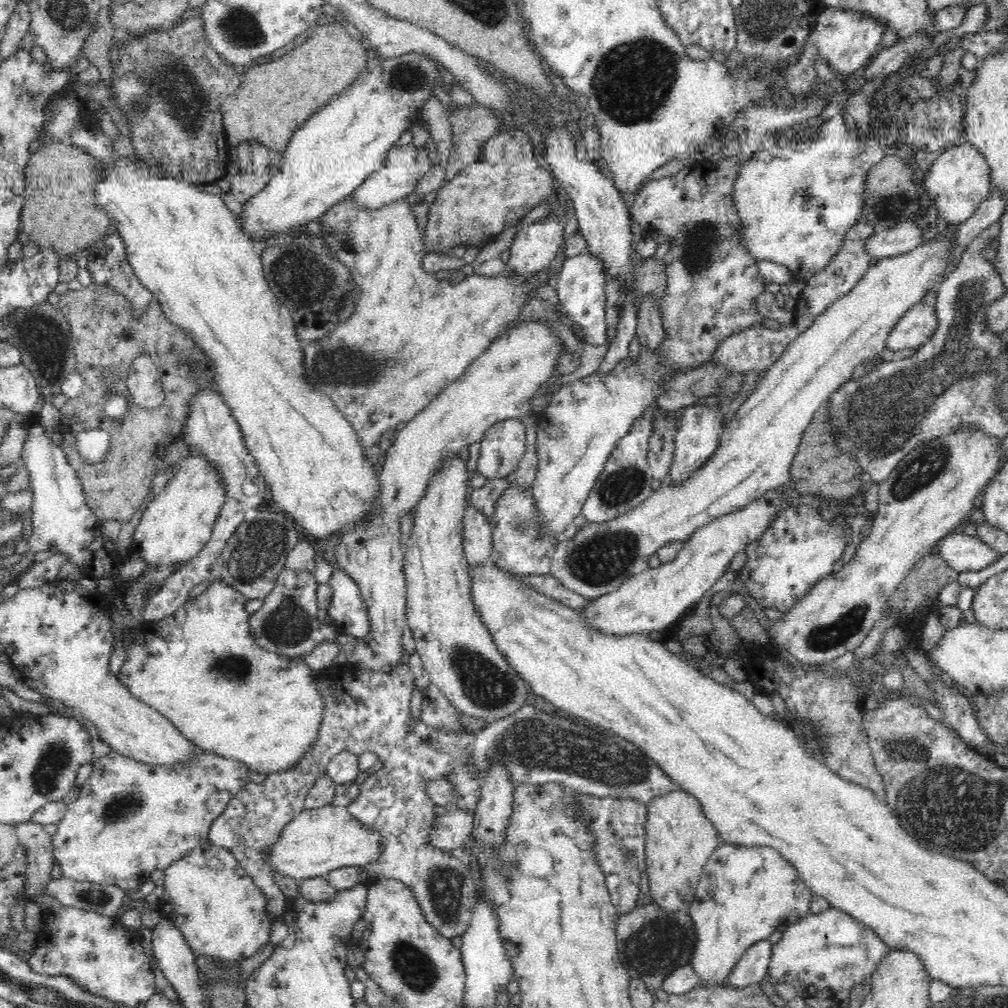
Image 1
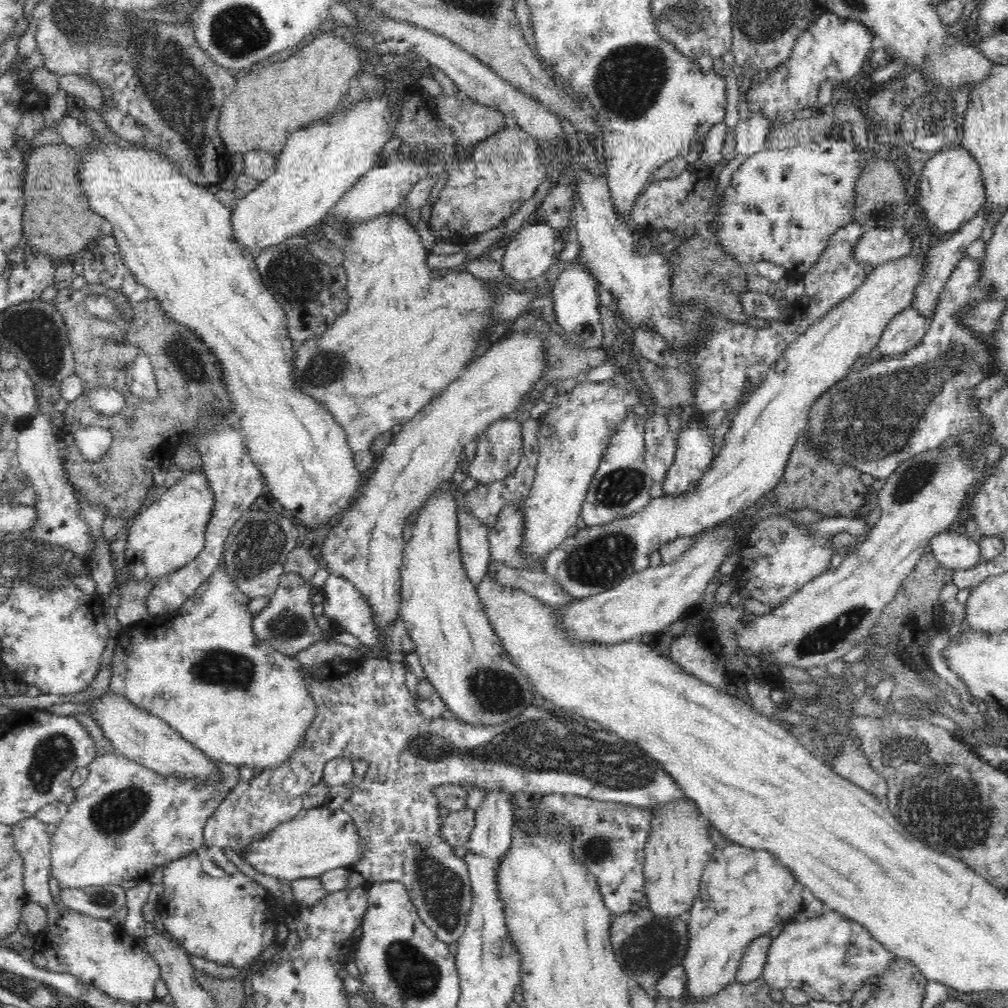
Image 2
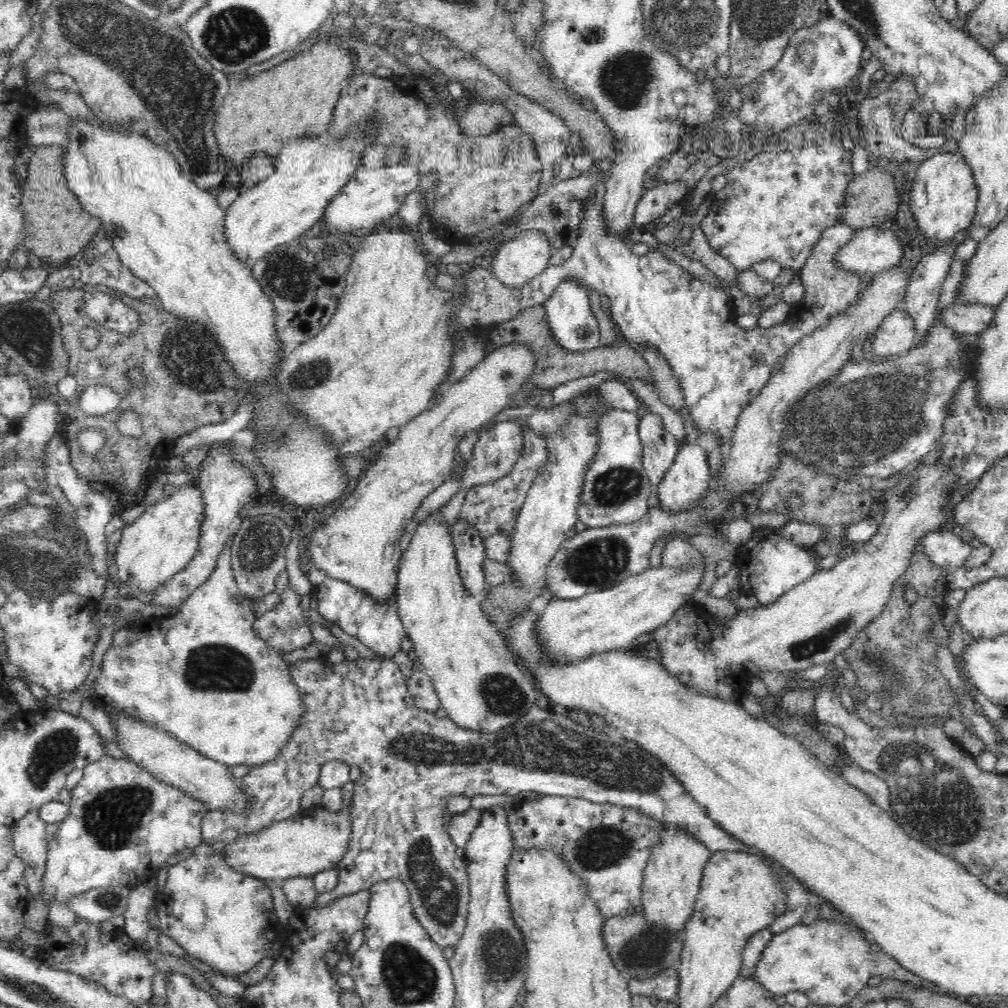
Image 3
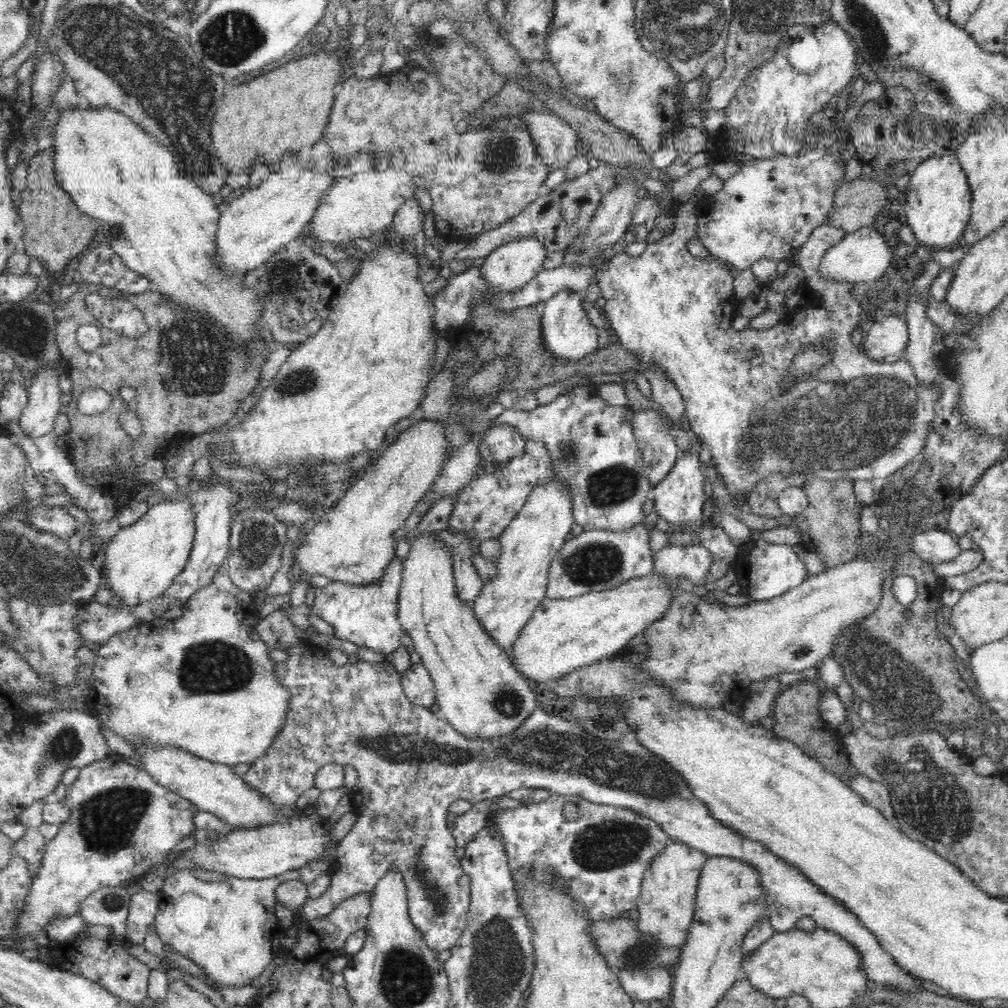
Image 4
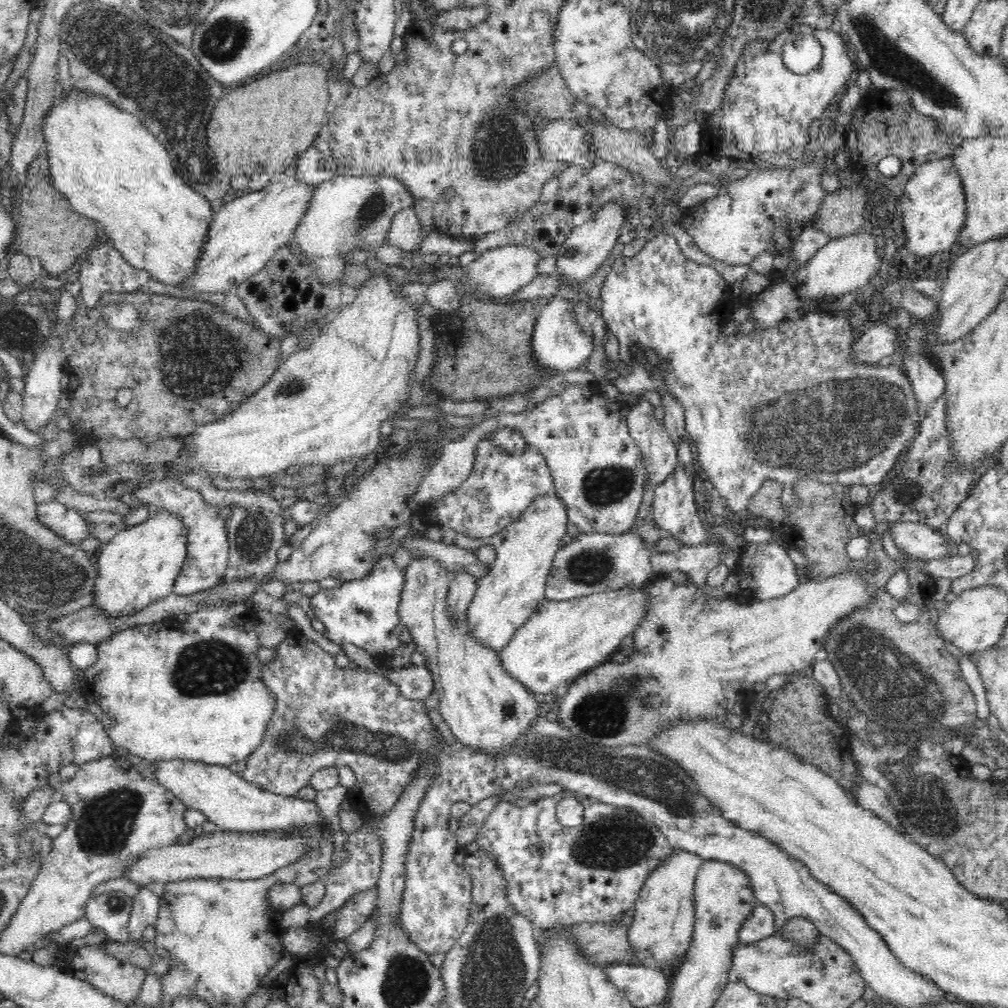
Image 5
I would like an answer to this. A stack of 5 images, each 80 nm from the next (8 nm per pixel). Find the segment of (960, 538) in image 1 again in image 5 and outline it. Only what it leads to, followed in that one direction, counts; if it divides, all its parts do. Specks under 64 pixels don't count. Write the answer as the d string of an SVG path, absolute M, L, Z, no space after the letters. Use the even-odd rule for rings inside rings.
M894 521L888 531L903 555L930 561L955 554L955 547L949 537L928 525Z

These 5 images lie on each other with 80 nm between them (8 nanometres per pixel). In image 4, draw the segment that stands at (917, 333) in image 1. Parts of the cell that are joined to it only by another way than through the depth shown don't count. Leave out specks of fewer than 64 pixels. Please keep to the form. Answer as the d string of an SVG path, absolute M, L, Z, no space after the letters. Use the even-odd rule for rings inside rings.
M900 313L900 316L890 314L880 322L873 322L867 327L867 336L862 342L864 354L875 361L882 361L886 356L899 356L904 353L910 338L906 319Z

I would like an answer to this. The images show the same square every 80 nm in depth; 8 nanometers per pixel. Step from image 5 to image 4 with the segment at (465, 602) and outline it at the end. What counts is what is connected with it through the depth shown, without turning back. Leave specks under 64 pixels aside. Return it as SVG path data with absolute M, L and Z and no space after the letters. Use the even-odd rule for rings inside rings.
M452 525L440 530L438 537L449 546L453 554L458 595L461 600L474 603L485 586L485 580L479 576L474 565L474 558L480 554L482 540Z

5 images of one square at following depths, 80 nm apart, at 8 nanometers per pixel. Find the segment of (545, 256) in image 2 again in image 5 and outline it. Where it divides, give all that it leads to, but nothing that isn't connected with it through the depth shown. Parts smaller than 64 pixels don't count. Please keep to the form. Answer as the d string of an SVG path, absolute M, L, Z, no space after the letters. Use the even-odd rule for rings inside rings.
M527 244L500 246L499 248L488 250L488 252L477 257L468 266L461 269L461 273L465 273L466 277L468 277L466 284L471 286L471 290L480 290L480 292L488 294L491 298L504 299L518 292L539 275L538 262L540 262L540 255L541 252L537 248L527 246Z

